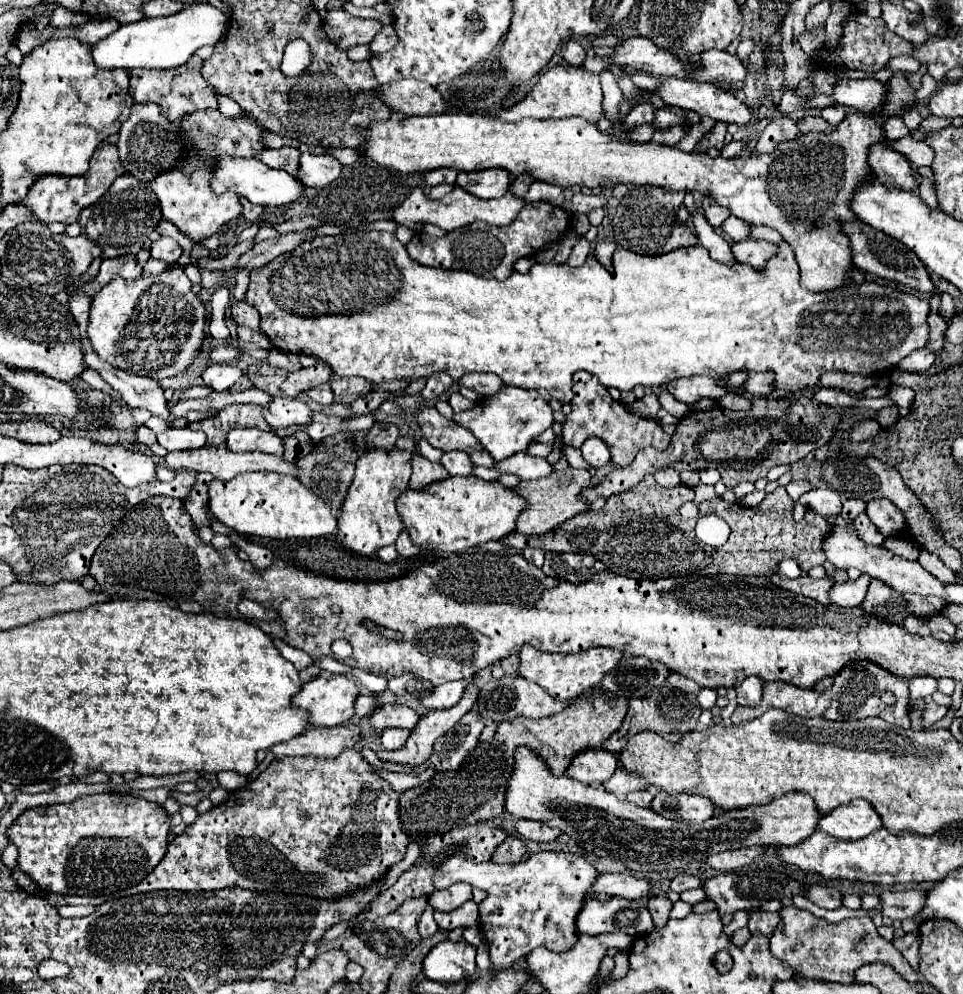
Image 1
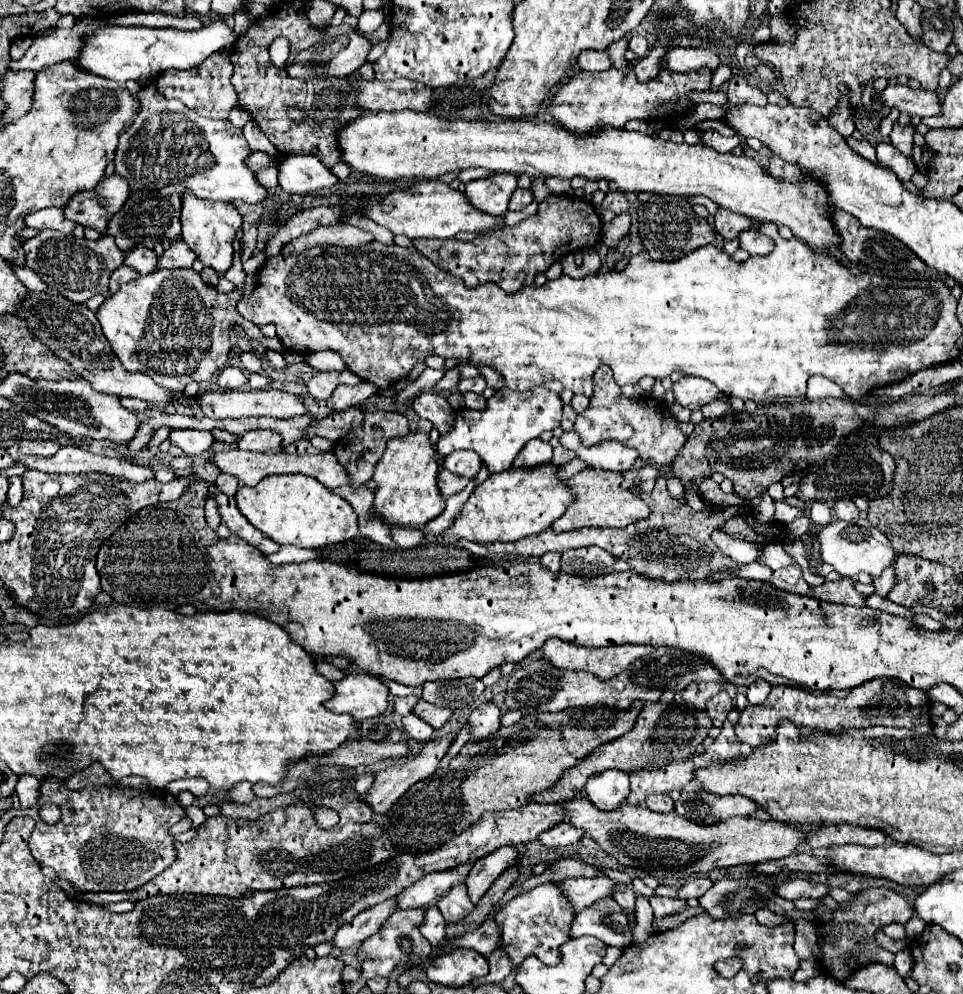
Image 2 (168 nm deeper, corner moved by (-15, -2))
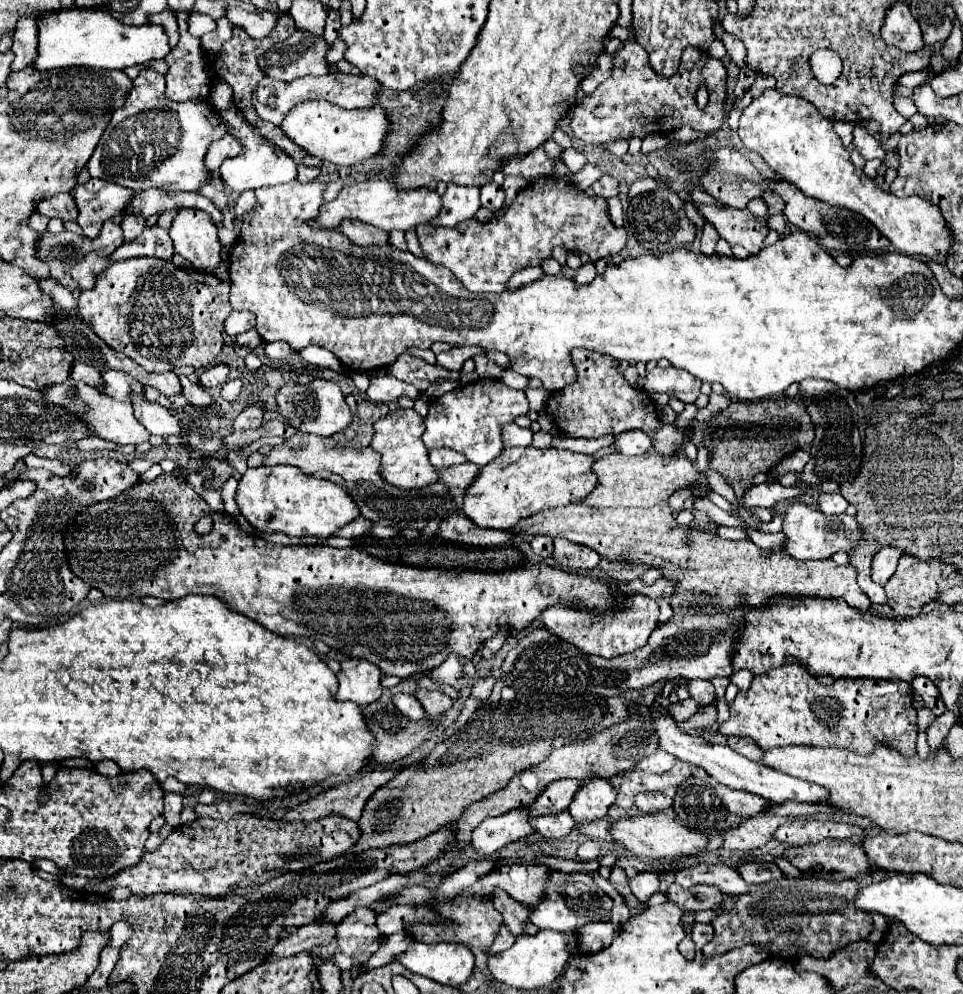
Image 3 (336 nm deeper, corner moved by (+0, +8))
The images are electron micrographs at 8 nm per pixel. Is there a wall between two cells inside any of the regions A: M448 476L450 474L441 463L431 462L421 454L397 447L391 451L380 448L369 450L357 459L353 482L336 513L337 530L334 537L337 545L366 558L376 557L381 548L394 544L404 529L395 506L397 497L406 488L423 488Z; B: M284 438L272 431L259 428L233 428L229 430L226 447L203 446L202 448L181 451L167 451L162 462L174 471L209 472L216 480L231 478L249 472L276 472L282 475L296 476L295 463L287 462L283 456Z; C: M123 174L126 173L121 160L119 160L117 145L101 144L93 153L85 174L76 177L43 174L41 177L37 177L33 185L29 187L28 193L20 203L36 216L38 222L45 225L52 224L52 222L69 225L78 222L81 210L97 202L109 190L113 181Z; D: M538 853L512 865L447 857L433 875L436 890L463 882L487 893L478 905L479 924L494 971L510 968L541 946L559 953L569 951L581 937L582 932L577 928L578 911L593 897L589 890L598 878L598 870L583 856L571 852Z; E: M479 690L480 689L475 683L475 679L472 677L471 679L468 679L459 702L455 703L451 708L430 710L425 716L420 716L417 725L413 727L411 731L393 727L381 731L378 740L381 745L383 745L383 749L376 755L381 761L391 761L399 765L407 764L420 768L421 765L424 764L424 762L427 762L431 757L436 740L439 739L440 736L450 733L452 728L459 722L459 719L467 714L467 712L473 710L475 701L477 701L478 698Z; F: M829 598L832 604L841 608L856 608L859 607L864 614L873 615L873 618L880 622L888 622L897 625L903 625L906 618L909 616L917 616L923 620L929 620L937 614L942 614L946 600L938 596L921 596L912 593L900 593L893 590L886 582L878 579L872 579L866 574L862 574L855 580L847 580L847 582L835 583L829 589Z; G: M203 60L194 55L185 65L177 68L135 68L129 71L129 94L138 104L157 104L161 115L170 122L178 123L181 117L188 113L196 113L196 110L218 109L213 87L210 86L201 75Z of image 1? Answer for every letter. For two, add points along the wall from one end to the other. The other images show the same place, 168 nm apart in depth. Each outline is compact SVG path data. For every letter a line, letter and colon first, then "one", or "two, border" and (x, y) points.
A: two, border (413, 453), (410, 459), (411, 473), (408, 479), (408, 487)
B: two, border (226, 447), (232, 451), (257, 450), (273, 453), (281, 457)
C: one
D: one
E: two, border (410, 731), (406, 741), (400, 748), (395, 750), (383, 749)
F: two, border (871, 578), (863, 601), (857, 606)
G: one

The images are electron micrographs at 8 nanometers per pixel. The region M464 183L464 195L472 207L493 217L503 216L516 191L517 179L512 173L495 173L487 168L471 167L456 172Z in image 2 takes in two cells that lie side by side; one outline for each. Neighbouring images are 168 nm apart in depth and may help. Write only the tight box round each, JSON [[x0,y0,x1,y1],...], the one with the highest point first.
[[455,167,495,184],[464,173,517,217]]

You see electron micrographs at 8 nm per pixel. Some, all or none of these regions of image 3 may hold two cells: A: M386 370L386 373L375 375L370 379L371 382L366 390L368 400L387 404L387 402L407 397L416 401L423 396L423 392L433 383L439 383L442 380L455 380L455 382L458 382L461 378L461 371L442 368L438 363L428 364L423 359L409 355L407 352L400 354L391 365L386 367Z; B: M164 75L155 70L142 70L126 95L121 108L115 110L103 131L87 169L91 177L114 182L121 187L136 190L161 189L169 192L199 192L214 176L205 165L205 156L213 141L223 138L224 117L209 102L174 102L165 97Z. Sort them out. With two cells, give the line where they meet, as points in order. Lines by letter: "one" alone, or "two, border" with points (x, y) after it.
A: two, border (386, 373), (412, 384), (422, 394)
B: one

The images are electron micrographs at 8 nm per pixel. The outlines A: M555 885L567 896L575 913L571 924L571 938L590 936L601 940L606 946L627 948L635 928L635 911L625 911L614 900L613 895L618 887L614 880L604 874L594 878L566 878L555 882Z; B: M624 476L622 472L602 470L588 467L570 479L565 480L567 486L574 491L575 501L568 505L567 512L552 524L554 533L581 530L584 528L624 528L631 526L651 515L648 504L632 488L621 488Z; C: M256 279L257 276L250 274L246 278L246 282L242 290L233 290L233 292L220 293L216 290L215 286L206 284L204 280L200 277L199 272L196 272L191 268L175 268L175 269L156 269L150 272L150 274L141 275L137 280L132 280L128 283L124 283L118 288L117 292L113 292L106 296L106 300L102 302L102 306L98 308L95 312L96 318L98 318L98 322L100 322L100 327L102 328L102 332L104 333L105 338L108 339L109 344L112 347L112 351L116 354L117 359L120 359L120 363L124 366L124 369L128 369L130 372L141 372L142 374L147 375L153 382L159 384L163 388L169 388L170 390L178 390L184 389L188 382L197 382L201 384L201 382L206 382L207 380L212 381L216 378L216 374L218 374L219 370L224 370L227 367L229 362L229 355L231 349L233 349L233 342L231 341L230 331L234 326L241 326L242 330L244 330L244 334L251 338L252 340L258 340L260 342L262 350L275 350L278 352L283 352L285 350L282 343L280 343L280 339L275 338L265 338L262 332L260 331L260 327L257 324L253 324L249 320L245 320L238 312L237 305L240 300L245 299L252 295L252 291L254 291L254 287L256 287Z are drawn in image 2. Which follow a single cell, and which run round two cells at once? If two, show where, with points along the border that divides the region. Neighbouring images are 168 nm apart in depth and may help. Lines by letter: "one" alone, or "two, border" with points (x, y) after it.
A: two, border (612, 897), (609, 896), (592, 902), (575, 913)
B: one
C: one

